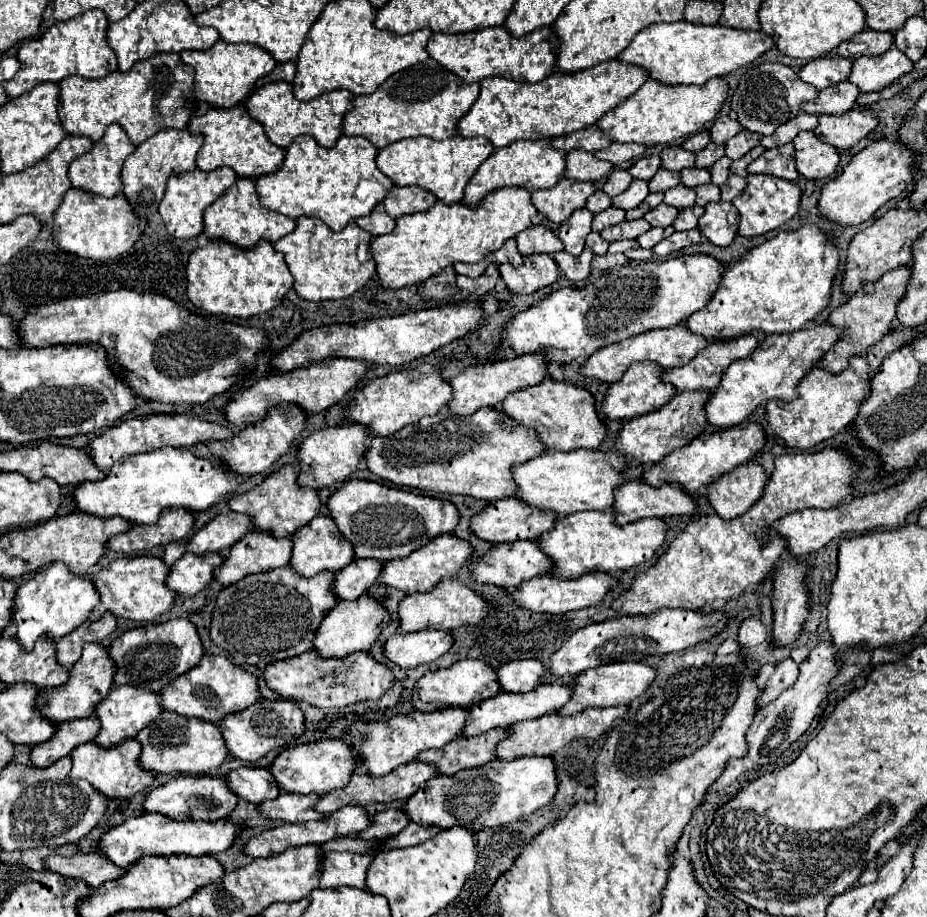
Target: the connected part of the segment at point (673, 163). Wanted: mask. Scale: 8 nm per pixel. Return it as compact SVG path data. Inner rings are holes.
M666 146L660 152L662 158L662 168L666 170L684 170L684 168L692 168L694 166L694 154L680 148L680 146Z

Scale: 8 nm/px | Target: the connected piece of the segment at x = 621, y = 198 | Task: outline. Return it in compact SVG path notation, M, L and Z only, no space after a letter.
M634 180L624 194L618 194L616 198L612 198L612 206L622 208L622 210L632 210L632 208L640 206L648 194L650 194L648 192L648 182Z

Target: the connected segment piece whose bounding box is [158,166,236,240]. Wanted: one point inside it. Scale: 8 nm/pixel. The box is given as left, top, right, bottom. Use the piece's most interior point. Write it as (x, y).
(188, 195)

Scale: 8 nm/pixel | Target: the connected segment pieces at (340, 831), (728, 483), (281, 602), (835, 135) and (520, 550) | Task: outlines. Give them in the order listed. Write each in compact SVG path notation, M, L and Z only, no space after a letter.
M344 806L328 816L324 816L324 820L316 820L316 822L306 822L306 824L282 824L282 826L276 826L272 830L264 830L262 834L258 836L252 836L242 852L250 858L260 858L260 856L276 856L280 852L284 852L286 848L292 848L292 846L304 846L304 844L322 844L322 842L328 842L332 838L344 838L348 834L354 834L354 832L362 832L366 826L370 826L370 816L368 812L362 808L362 806Z
M746 462L712 480L706 488L706 498L722 520L732 520L748 512L748 508L762 496L766 484L768 476L764 468L756 462Z
M290 566L268 570L268 572L258 572L250 574L242 580L238 580L232 586L226 586L220 590L216 608L212 612L212 622L210 622L210 640L224 648L234 664L254 664L254 666L266 666L276 660L292 658L302 652L312 650L312 638L322 622L322 614L330 612L332 606L336 606L336 598L330 592L332 584L332 572L320 572L320 576L306 578L292 572Z
M854 108L842 116L822 114L818 116L818 126L814 128L814 136L834 146L836 150L844 150L858 144L864 136L868 136L876 128L876 124L878 116L868 108Z
M516 540L516 542L506 542L506 544L492 546L492 550L488 554L470 562L470 574L476 582L502 586L502 588L508 588L508 590L516 588L522 580L530 580L534 576L548 574L548 572L550 572L548 556L530 540Z

